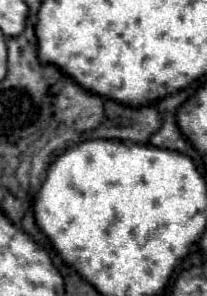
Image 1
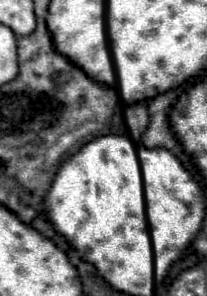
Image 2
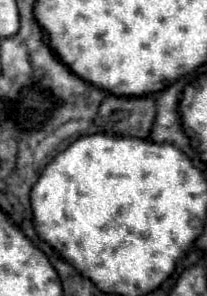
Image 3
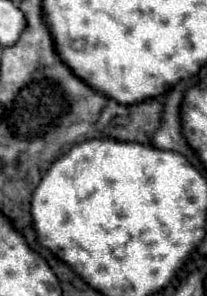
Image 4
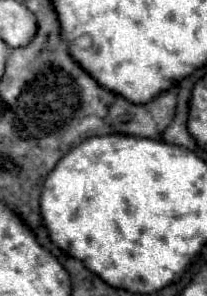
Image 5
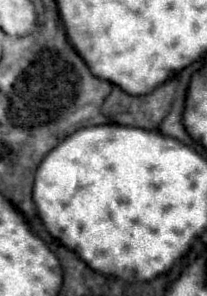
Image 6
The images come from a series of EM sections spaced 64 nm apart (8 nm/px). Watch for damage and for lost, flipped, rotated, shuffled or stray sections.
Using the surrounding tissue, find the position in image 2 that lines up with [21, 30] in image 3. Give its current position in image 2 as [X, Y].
[37, 29]

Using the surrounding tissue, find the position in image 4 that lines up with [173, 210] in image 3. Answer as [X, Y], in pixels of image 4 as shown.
[172, 217]

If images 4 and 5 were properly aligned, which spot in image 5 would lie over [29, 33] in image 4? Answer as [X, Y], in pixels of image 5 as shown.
[34, 30]

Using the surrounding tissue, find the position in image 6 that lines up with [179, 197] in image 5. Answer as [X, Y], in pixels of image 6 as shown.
[171, 189]

